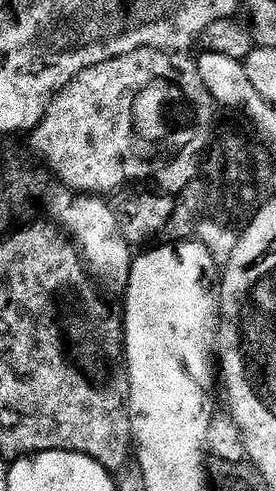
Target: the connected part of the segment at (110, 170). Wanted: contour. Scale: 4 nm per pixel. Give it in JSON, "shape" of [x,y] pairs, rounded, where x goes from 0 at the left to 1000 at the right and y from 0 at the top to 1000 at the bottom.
{"shape":[[[504,100],[471,104],[471,112],[442,112],[428,120],[355,128],[355,136],[297,145],[297,153],[261,163],[188,206],[188,216],[141,255],[112,265],[120,308],[163,328],[156,334],[185,346],[196,360],[203,350],[199,367],[214,375],[243,377],[286,395],[406,397],[438,383],[431,377],[446,369],[514,367],[536,352],[536,336],[478,305],[478,293],[500,281],[493,248],[482,244],[493,198],[540,173],[591,167],[598,149],[623,149],[623,167],[652,157],[652,165],[681,165],[681,173],[696,173],[696,157],[710,157],[710,149],[696,149],[703,130],[710,124],[678,106],[605,108],[583,100]]]}

